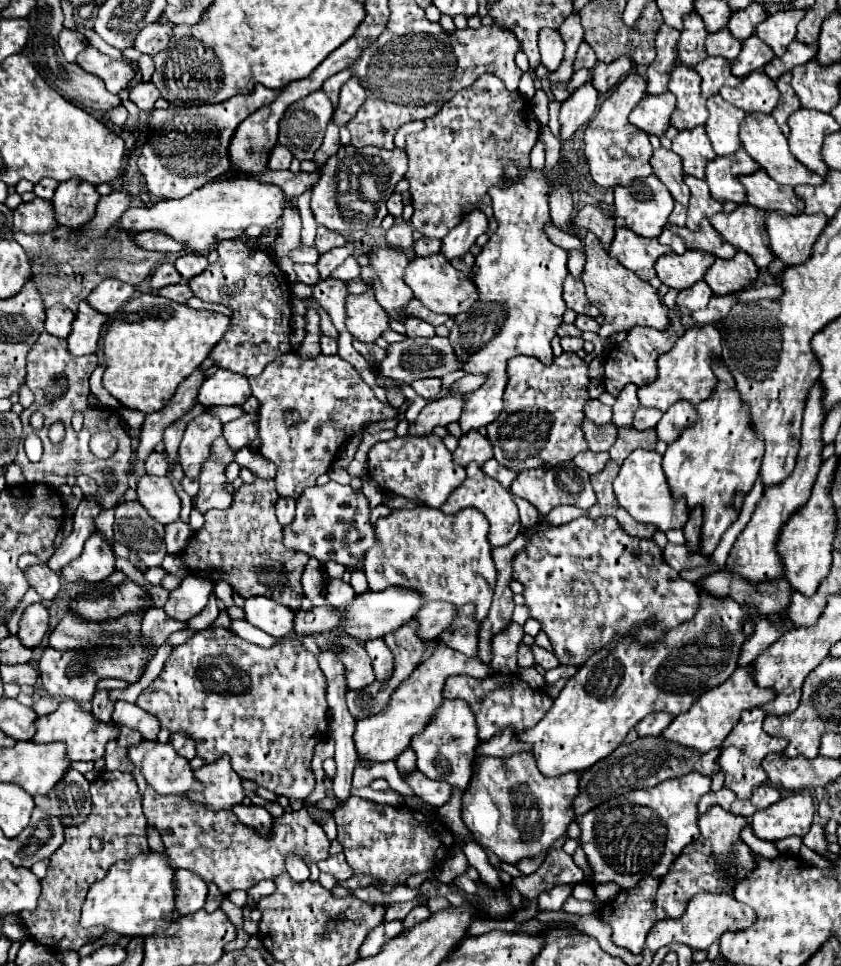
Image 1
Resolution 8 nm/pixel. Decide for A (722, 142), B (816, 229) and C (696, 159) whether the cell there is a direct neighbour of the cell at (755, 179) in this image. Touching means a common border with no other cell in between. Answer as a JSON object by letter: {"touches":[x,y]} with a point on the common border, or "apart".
{"A":"apart","B":{"touches":[784,212]},"C":"apart"}

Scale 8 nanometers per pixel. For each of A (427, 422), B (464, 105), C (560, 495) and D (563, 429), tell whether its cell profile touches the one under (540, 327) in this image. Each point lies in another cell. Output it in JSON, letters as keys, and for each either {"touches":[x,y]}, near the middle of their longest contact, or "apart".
{"A":{"touches":[461,407]},"B":{"touches":[507,185]},"C":"apart","D":{"touches":[508,378]}}

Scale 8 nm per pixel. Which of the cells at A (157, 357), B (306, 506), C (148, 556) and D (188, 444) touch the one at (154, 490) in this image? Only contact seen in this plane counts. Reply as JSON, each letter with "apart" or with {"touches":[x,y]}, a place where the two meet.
{"A":"apart","B":"apart","C":{"touches":[148,513]},"D":"apart"}

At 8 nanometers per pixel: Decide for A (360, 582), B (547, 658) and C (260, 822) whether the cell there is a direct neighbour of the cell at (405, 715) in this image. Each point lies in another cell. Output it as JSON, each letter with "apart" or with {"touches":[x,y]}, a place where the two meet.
{"A":"apart","B":"apart","C":"apart"}

